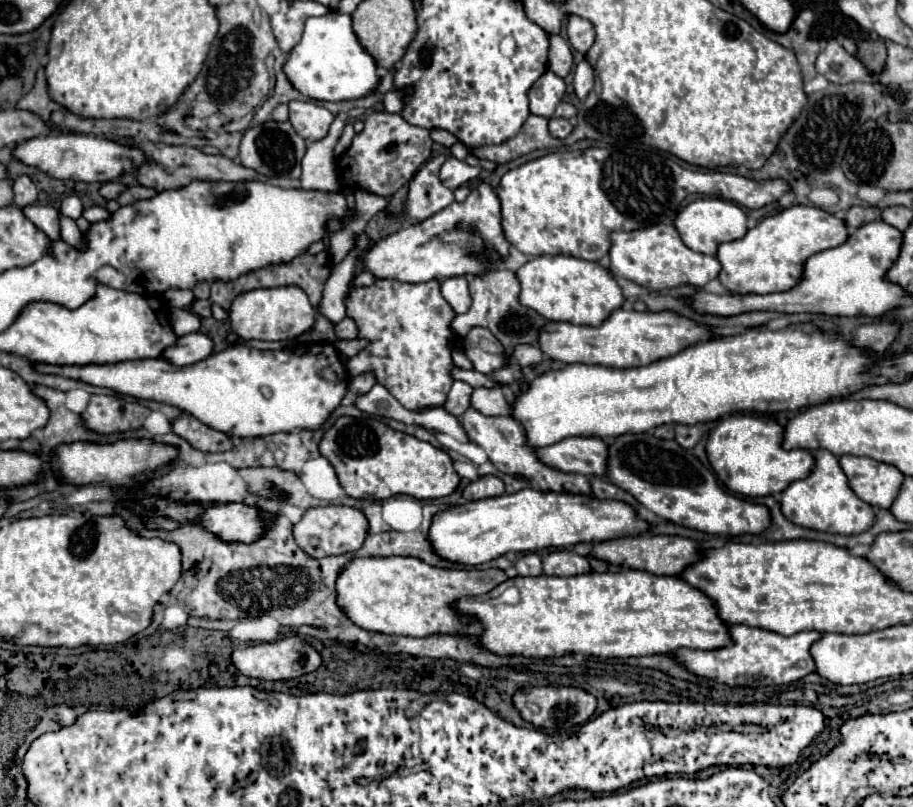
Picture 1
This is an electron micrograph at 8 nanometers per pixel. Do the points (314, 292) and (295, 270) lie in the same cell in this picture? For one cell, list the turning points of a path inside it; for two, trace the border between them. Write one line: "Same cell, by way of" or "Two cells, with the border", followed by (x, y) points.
Same cell, by way of (305, 275)

